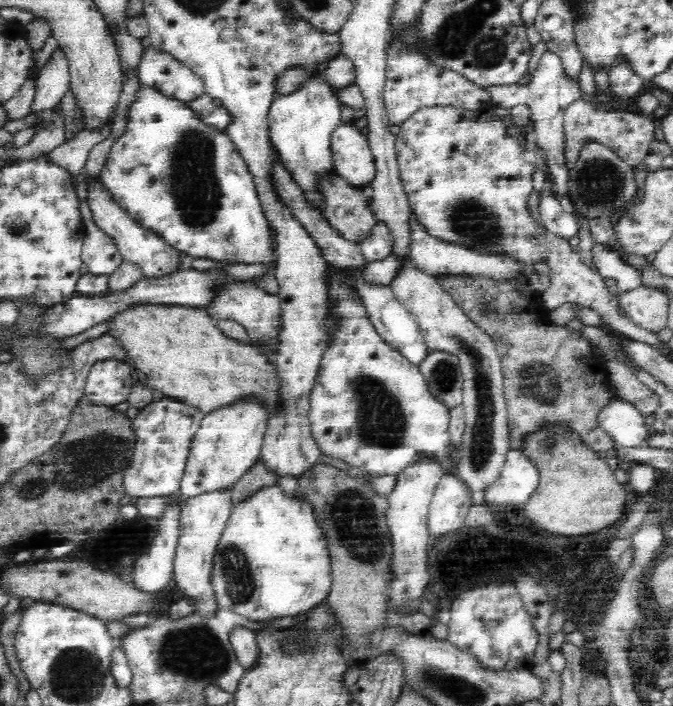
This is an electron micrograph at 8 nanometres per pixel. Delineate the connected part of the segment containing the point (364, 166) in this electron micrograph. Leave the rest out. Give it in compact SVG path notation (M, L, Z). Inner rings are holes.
M340 121L330 142L333 170L338 176L360 189L373 181L375 160L368 139L353 123Z

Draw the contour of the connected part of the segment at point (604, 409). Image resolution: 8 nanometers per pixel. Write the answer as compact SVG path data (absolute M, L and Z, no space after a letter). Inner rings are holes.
M612 396L596 413L597 425L612 437L616 447L637 447L649 438L644 415L632 403Z

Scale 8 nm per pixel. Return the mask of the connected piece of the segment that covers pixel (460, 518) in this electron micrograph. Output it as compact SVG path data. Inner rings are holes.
M445 474L434 488L434 494L428 505L429 536L440 538L465 526L472 505L474 505L472 494L459 478Z

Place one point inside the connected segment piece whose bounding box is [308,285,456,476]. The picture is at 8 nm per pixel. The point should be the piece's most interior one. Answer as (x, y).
(369, 407)

